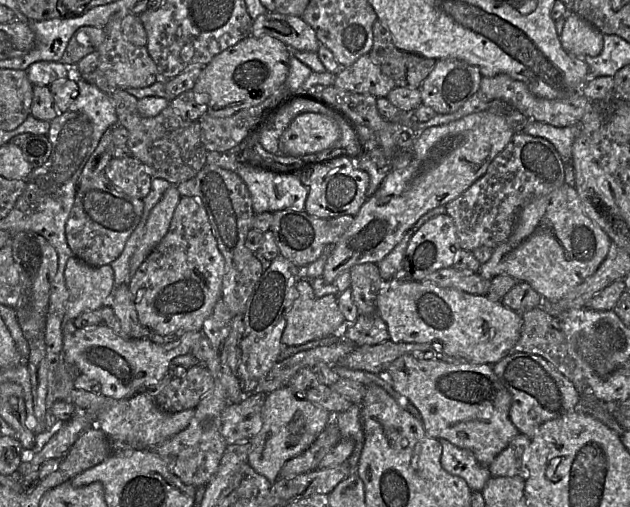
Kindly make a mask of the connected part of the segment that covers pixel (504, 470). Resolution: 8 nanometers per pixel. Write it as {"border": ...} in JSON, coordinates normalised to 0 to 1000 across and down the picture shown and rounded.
{"border":[[[829,854],[819,858],[808,878],[794,892],[775,925],[779,941],[832,941],[830,895],[841,876],[841,866]]]}

